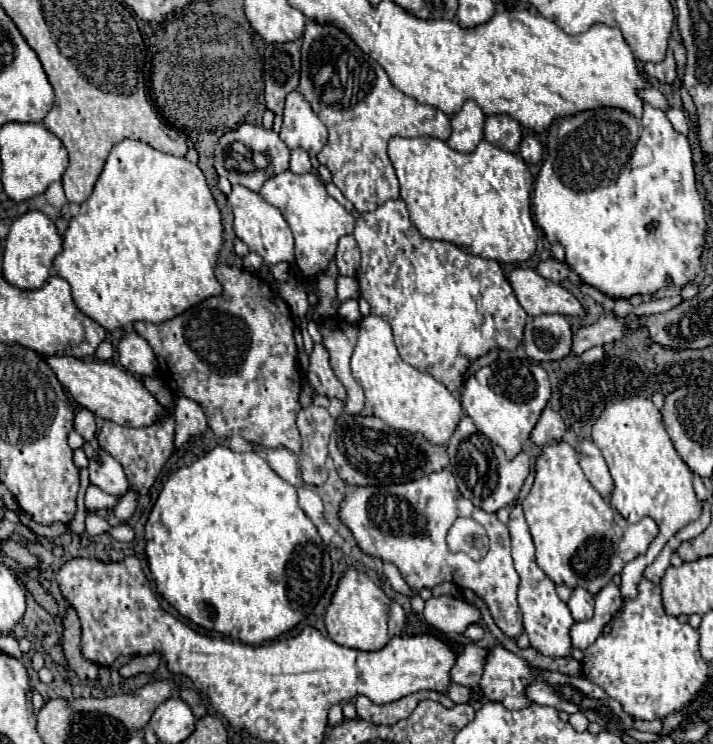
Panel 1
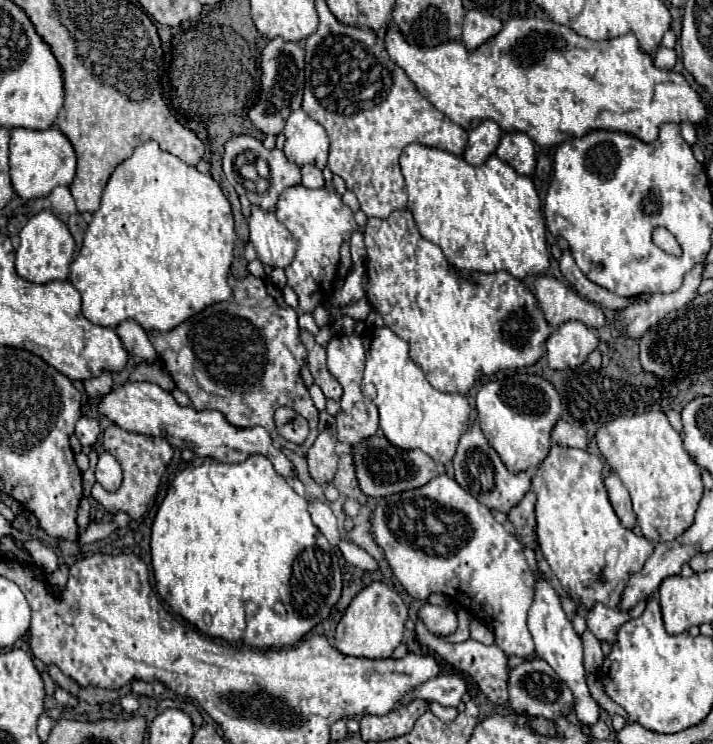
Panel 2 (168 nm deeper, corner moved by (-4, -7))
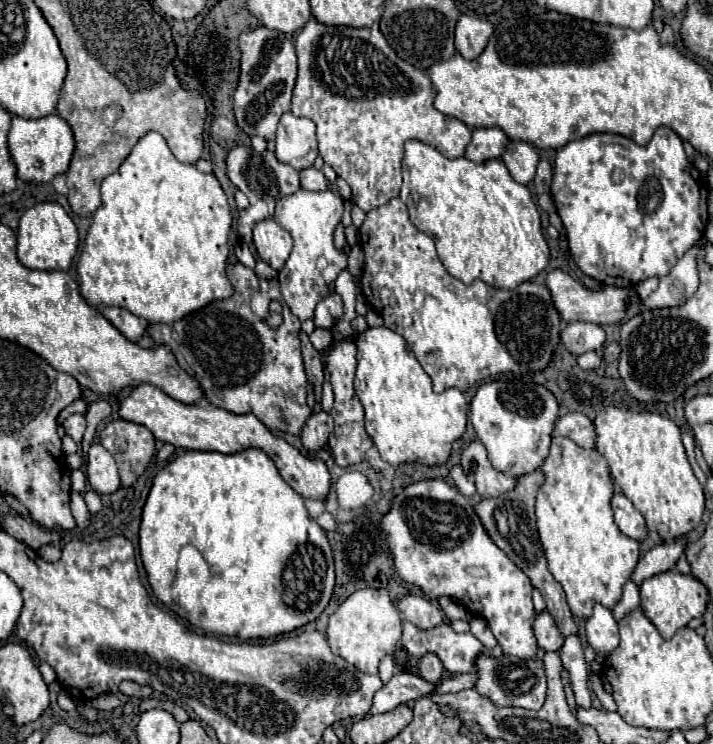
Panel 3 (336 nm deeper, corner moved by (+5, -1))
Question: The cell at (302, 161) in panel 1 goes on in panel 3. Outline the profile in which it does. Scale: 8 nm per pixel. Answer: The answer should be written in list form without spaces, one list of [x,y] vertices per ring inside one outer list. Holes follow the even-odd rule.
[[[305,168],[305,170],[299,172],[299,176],[301,176],[301,188],[303,188],[303,190],[321,192],[321,190],[327,190],[327,188],[329,188],[329,182],[325,180],[325,176],[323,176],[321,170]]]

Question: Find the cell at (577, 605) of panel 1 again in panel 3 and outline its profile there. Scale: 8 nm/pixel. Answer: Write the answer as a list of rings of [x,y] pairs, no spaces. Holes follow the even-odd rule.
[[[597,604],[593,610],[593,616],[587,620],[585,628],[587,642],[605,658],[617,648],[619,644],[619,632],[617,632],[617,620],[613,618],[611,610]]]

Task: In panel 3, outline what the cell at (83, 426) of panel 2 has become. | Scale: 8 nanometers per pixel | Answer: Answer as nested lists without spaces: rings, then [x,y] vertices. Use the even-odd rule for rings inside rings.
[[[71,414],[65,422],[63,422],[65,434],[71,436],[75,442],[81,442],[83,434],[85,434],[85,414]]]

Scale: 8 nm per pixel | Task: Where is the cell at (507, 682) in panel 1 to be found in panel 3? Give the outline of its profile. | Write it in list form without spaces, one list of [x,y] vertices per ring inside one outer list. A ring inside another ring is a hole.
[[[403,622],[403,646],[415,658],[423,658],[429,652],[437,654],[451,674],[471,672],[475,658],[485,650],[473,634],[459,634],[447,622],[431,630],[421,630],[411,622]]]

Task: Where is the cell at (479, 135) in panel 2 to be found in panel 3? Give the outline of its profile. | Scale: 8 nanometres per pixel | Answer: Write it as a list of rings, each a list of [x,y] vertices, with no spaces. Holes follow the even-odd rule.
[[[475,128],[473,140],[469,142],[465,156],[481,164],[493,158],[501,158],[507,144],[509,144],[509,138],[501,128]]]

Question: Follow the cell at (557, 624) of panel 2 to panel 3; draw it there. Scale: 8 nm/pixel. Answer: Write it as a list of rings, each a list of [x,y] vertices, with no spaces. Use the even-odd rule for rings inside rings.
[[[543,612],[539,616],[535,616],[535,624],[533,624],[533,632],[537,638],[537,644],[543,650],[561,650],[563,646],[563,636],[559,634],[553,618],[549,612]]]

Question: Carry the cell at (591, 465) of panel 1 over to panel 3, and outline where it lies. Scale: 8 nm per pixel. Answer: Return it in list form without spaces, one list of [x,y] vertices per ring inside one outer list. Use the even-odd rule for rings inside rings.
[[[615,494],[613,496],[613,512],[615,512],[615,522],[619,526],[619,530],[637,540],[637,542],[643,542],[647,536],[649,536],[649,530],[647,530],[647,524],[645,524],[645,518],[635,510],[635,506],[623,496],[623,494]]]

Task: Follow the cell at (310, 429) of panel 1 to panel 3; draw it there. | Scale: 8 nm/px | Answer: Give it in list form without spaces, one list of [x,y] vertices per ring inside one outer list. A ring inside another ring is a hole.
[[[313,412],[301,432],[303,446],[307,450],[319,450],[327,444],[329,434],[333,432],[333,418],[327,412]]]

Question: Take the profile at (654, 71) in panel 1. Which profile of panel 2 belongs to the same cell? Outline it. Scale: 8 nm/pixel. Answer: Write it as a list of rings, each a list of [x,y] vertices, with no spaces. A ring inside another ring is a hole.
[[[660,46],[660,48],[654,52],[654,64],[656,64],[656,68],[660,68],[660,70],[672,70],[674,64],[676,64],[676,52]]]

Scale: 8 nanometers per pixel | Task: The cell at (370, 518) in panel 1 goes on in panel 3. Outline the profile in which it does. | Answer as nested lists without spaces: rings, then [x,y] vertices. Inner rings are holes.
[[[425,480],[407,486],[399,496],[395,496],[391,510],[381,520],[381,528],[387,534],[395,568],[405,582],[419,586],[423,594],[433,600],[439,596],[449,596],[455,602],[461,602],[471,614],[481,614],[505,654],[517,656],[521,660],[537,654],[537,638],[533,636],[533,586],[529,578],[505,556],[505,552],[493,544],[493,540],[483,530],[473,506],[457,488],[443,480]]]

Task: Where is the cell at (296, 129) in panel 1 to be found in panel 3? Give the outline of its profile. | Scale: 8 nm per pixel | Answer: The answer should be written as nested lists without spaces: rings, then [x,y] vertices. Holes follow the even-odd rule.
[[[285,112],[277,130],[275,156],[279,162],[293,166],[295,170],[311,168],[317,158],[315,124],[309,118],[297,118]]]

